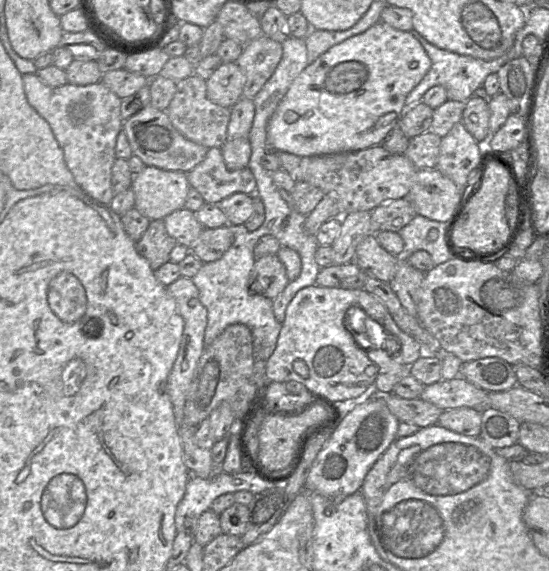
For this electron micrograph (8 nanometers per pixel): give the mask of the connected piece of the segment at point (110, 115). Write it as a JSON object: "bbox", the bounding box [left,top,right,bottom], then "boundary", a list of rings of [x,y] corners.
{"bbox":[22,73,123,205],"boundary":[[[36,73],[23,74],[22,80],[28,103],[49,124],[56,141],[63,150],[64,161],[75,182],[91,198],[102,204],[109,205],[114,197],[111,174],[112,166],[116,159],[116,139],[123,129],[121,99],[101,82],[89,85],[73,85],[68,82],[62,86],[52,87],[41,81]]]}

